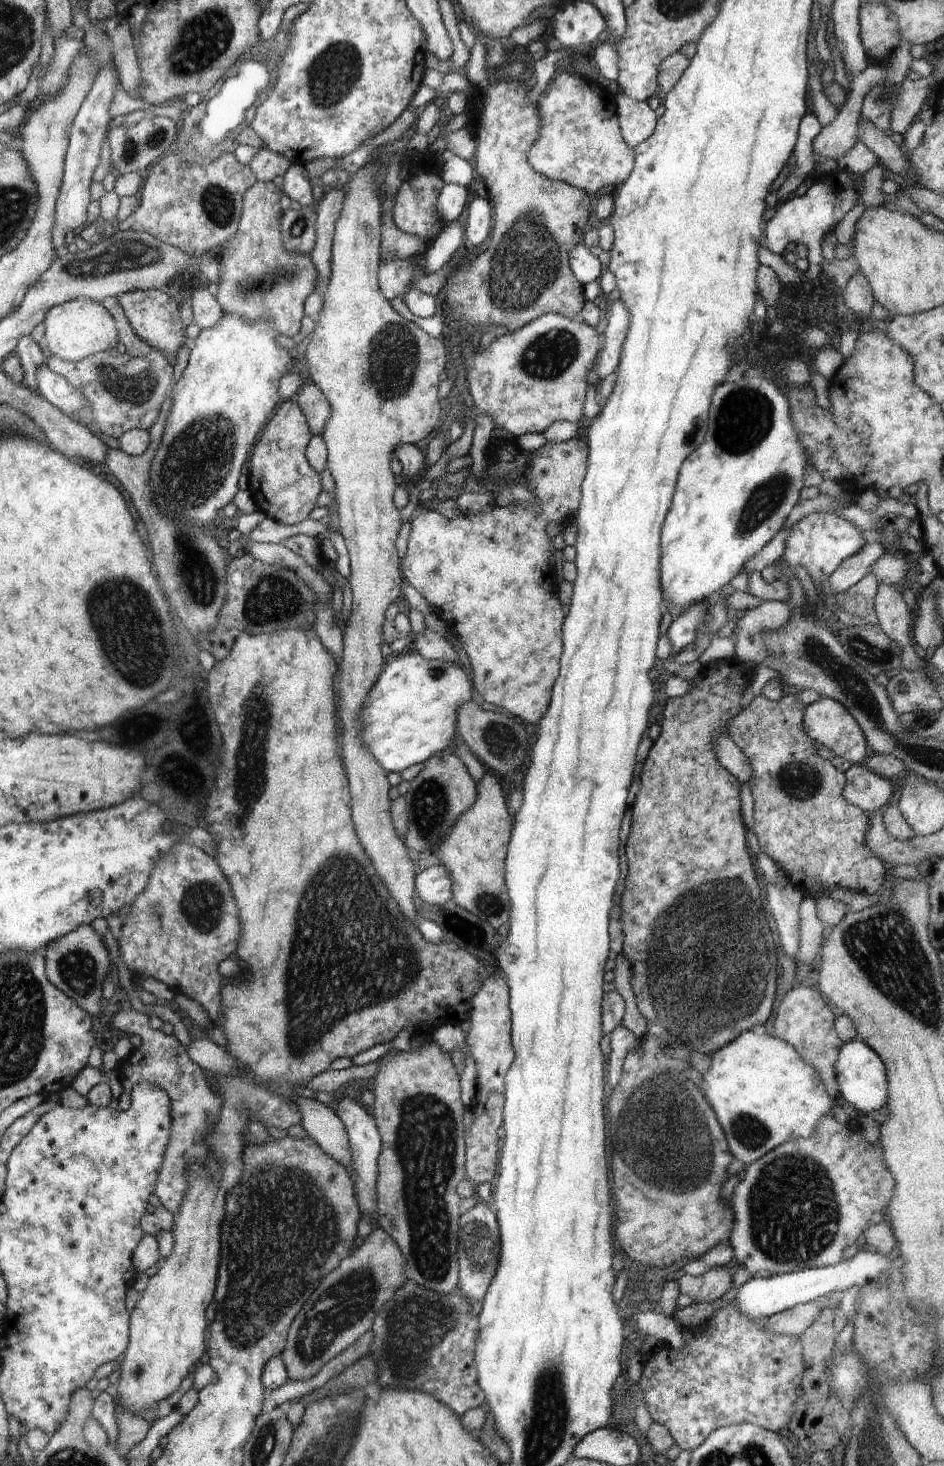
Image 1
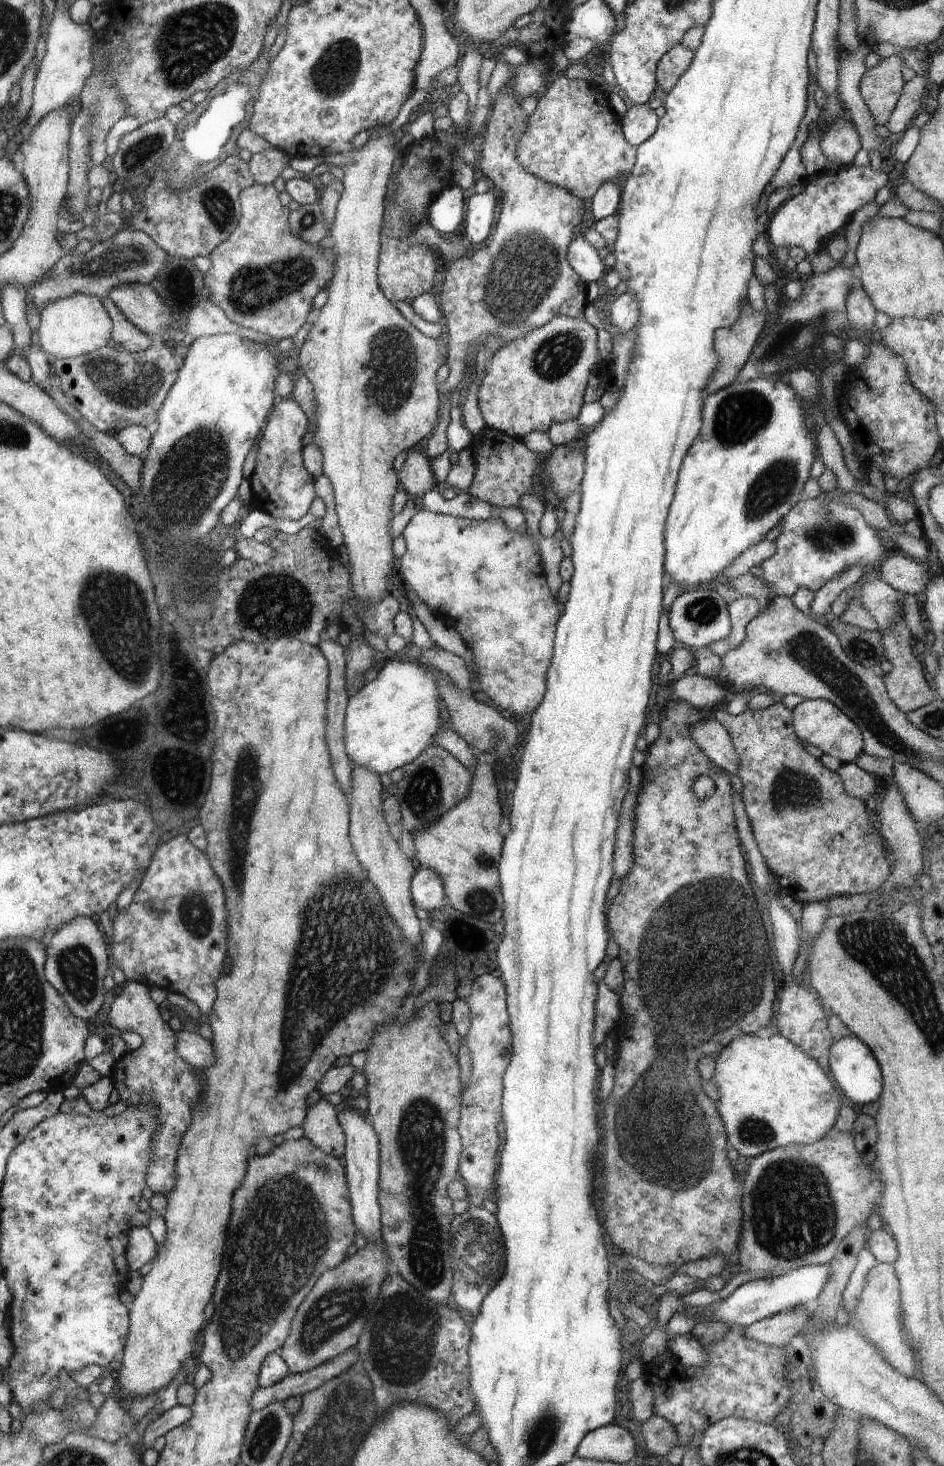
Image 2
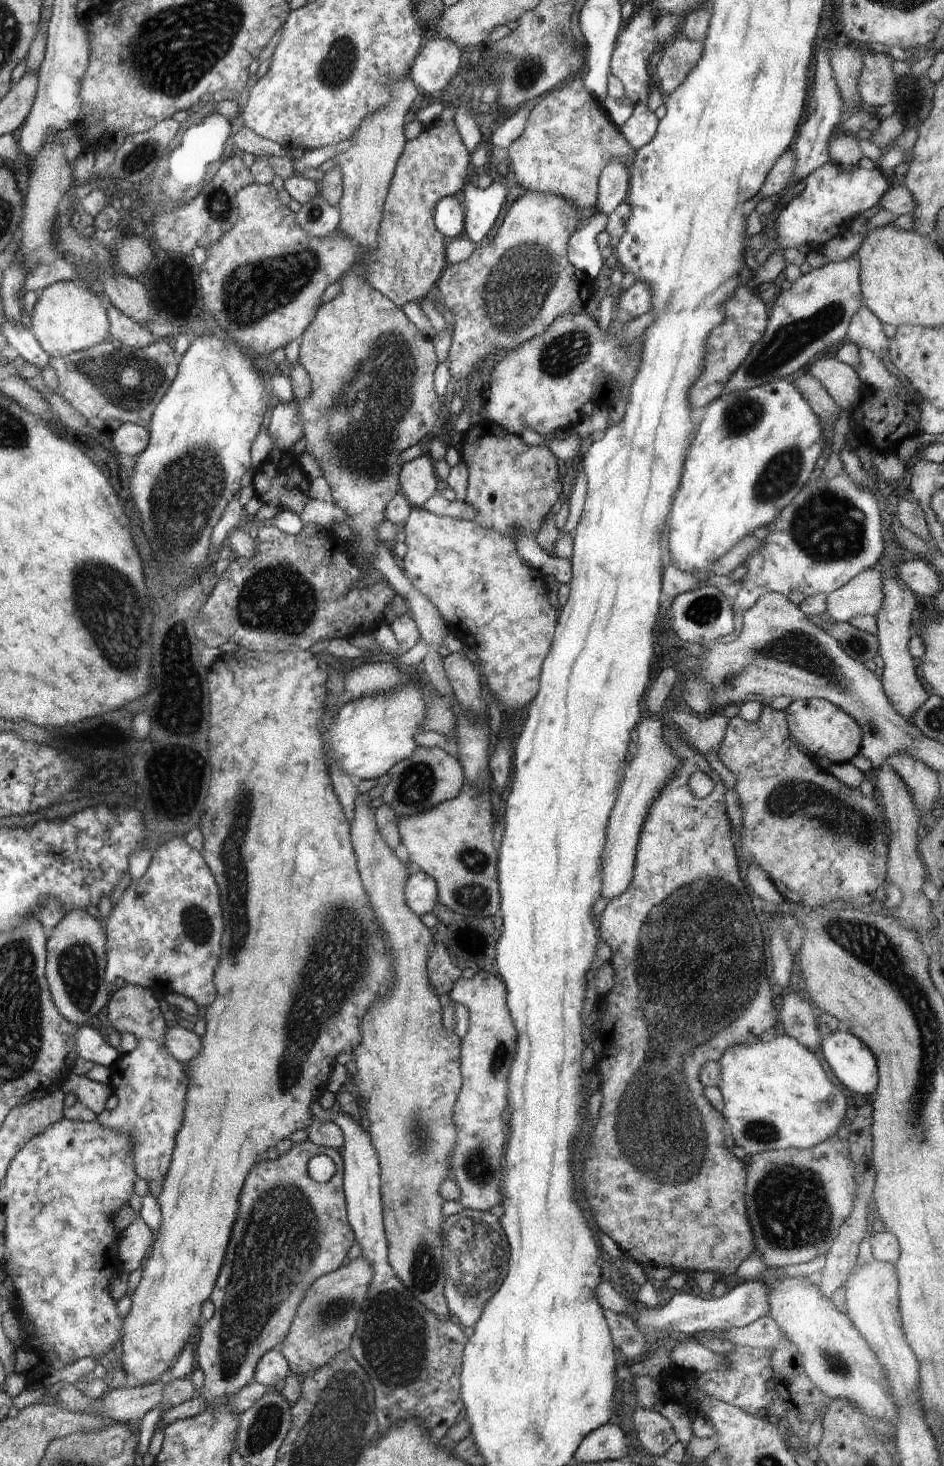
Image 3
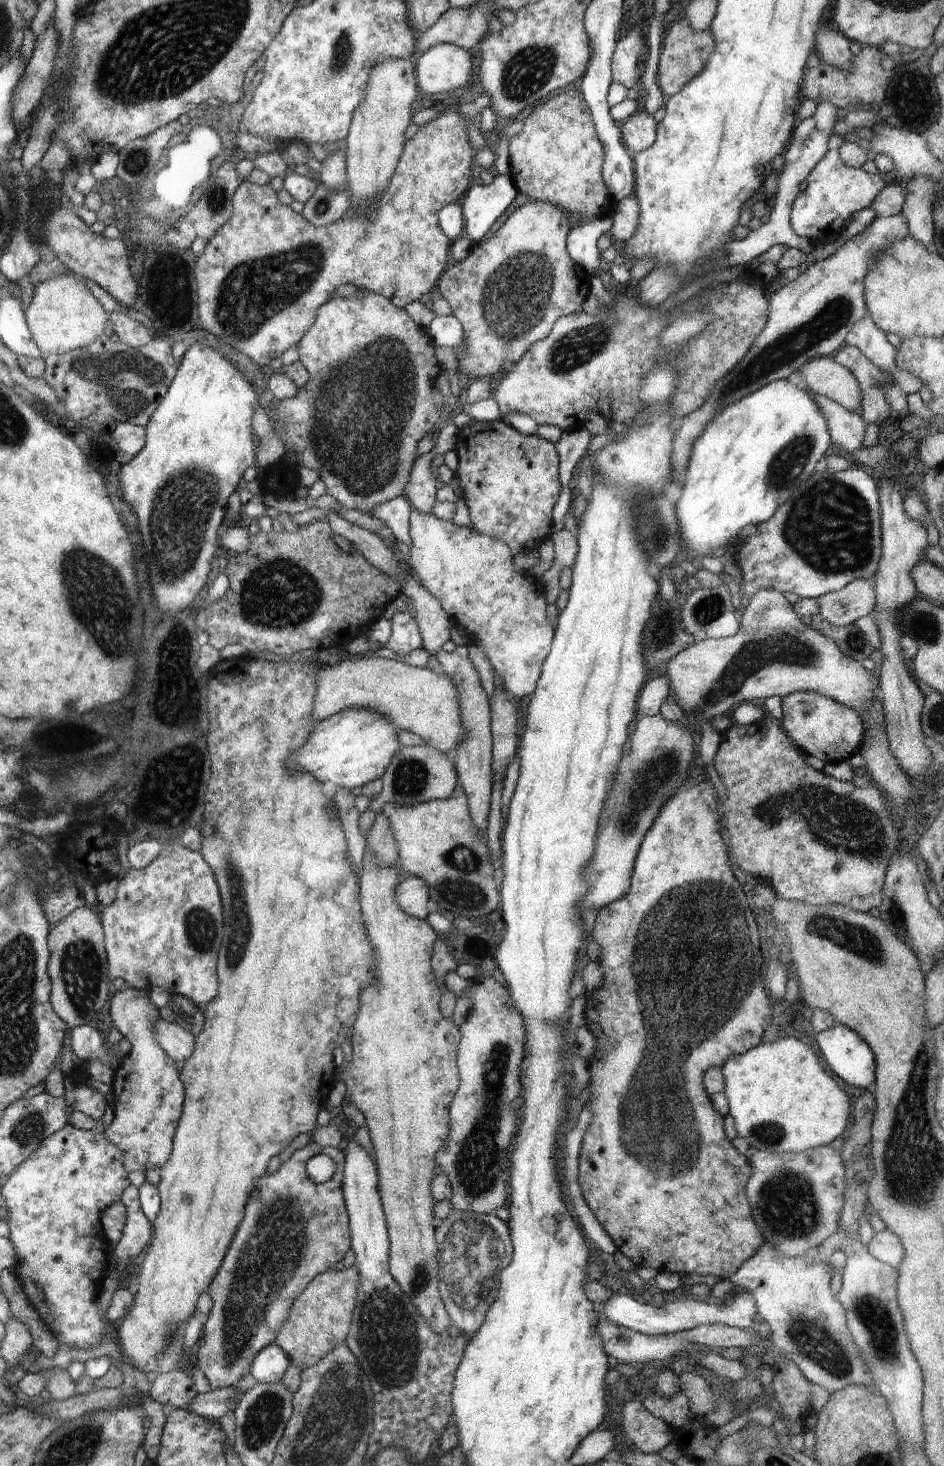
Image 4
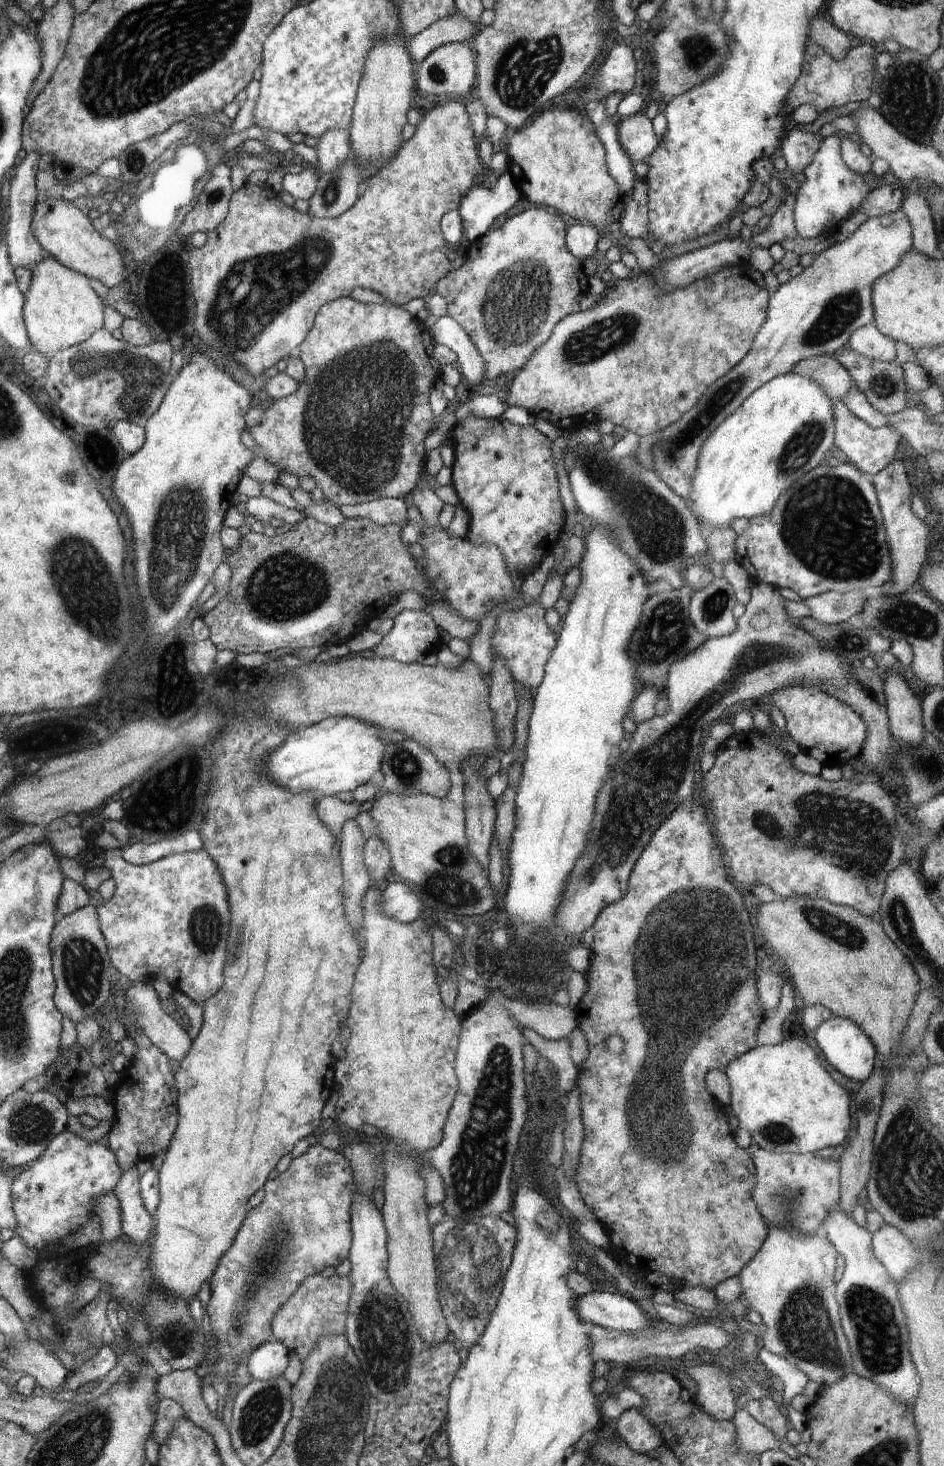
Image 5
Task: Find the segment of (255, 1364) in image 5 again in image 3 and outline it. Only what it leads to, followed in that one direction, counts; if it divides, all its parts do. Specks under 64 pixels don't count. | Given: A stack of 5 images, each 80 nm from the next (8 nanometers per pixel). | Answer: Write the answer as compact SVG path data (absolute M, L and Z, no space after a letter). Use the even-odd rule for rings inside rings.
M280 1349L266 1352L256 1364L254 1379L264 1386L282 1387L284 1380L291 1374L286 1358L282 1356Z

